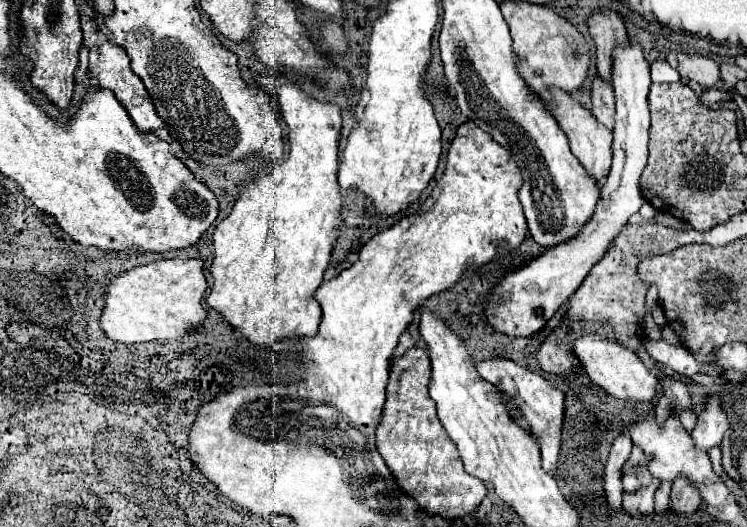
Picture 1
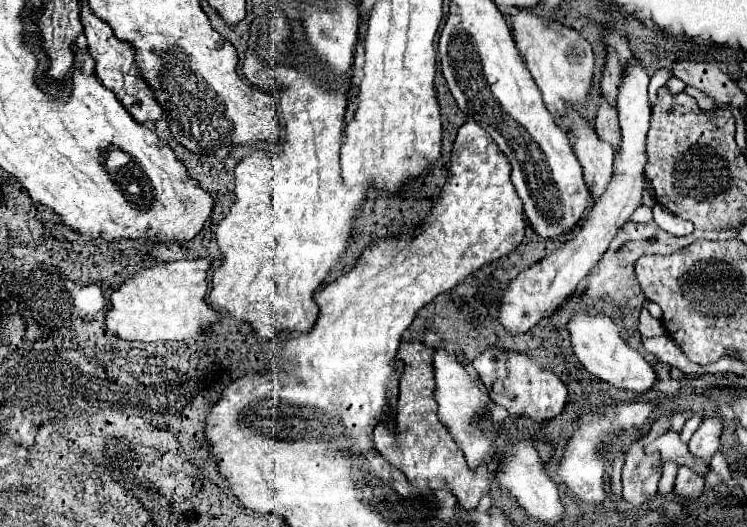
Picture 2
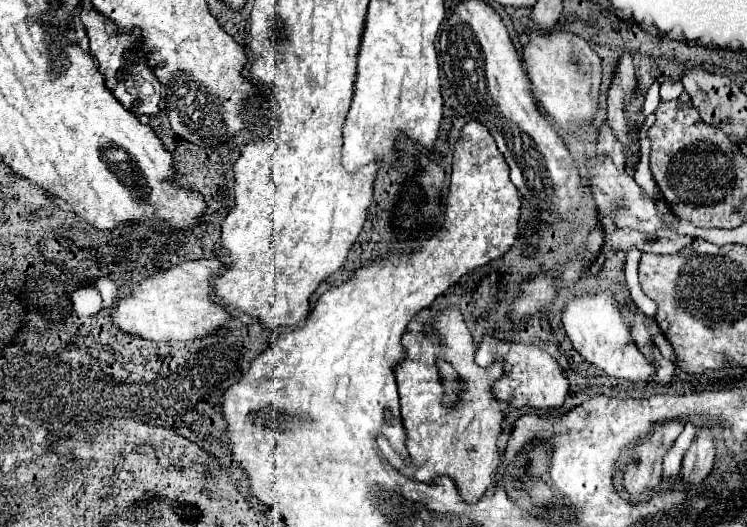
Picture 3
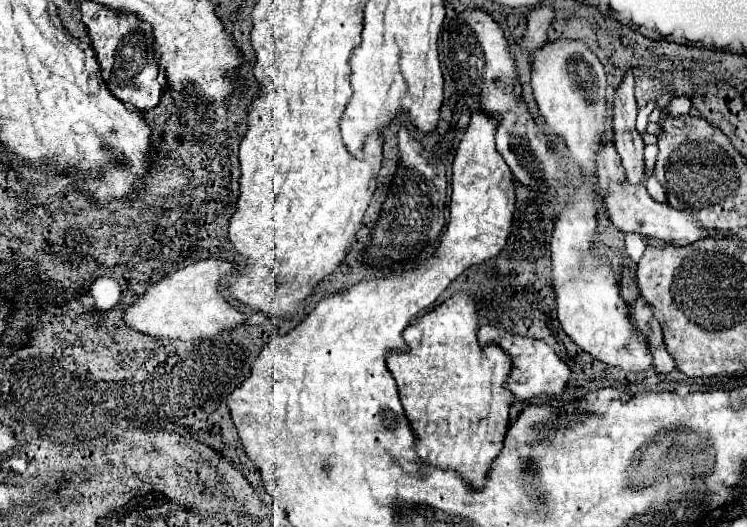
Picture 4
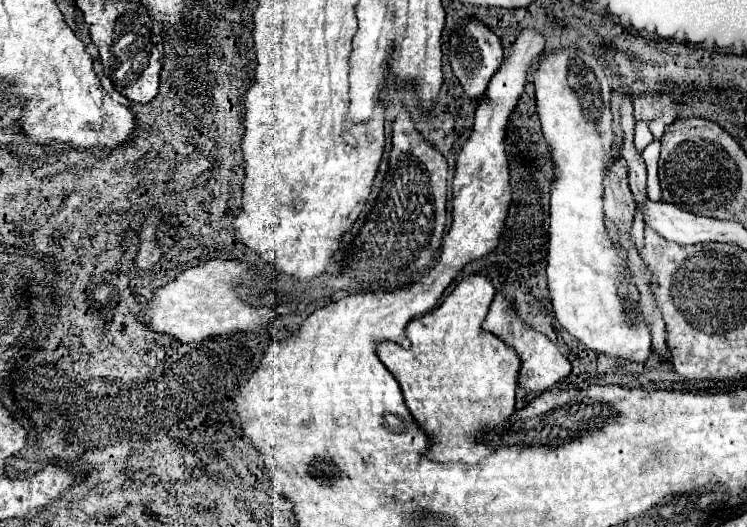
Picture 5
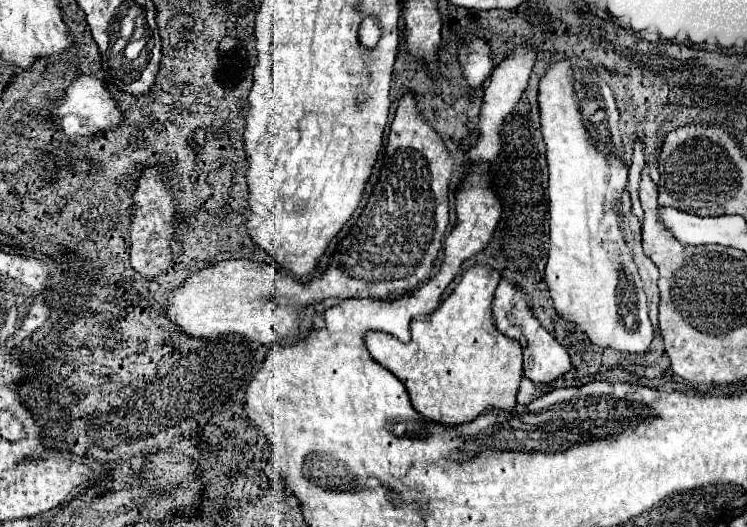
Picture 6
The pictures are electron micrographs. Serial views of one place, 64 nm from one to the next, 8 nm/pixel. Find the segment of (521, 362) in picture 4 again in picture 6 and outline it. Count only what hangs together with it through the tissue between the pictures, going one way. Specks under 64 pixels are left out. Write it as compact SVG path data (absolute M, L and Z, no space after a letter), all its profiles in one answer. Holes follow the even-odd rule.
M502 280L498 284L492 312L496 318L496 328L500 328L500 332L504 332L506 336L520 340L522 352L524 352L524 376L530 378L534 384L546 386L572 368L568 350L538 322L530 306L528 292L524 292L518 284L512 284L510 280Z

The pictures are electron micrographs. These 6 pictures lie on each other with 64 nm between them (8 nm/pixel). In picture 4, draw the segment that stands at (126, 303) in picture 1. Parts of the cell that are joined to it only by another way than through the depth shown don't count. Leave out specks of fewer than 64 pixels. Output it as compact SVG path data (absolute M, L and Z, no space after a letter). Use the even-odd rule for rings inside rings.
M200 260L194 262L164 280L152 284L126 312L124 320L128 326L160 338L170 340L198 340L212 338L224 330L244 326L250 316L234 308L218 290L218 282L224 282L236 270L236 264L228 260Z

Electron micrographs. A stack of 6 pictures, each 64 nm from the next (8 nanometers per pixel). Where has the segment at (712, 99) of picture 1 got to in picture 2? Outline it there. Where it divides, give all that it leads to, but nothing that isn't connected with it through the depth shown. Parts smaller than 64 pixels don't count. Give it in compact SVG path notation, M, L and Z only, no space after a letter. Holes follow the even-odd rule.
M686 86L684 92L694 97L702 110L709 111L713 108L713 100L706 96L703 92L700 92L700 90Z

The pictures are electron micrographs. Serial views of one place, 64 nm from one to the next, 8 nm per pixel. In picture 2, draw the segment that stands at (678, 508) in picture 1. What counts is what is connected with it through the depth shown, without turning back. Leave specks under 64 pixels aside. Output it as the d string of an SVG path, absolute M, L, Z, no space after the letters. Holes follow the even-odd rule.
M680 466L674 490L676 490L676 494L686 496L686 498L698 498L704 490L704 482L706 482L704 474L698 474L696 470L692 470L688 466Z

